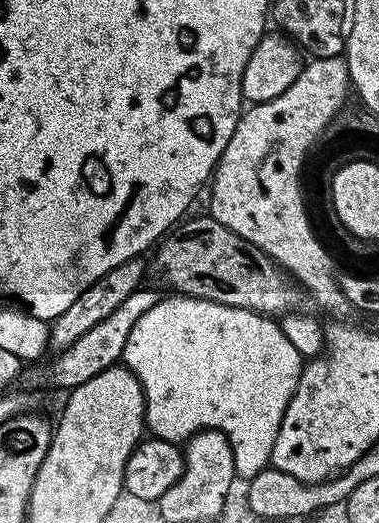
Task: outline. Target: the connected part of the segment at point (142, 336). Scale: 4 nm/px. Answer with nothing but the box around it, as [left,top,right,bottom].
[123,297,305,479]

